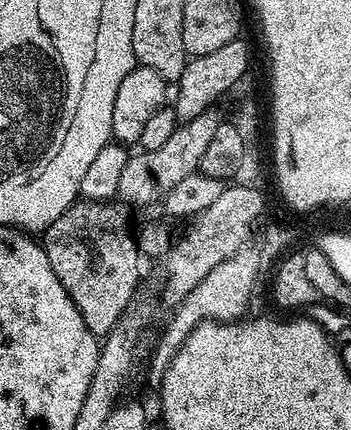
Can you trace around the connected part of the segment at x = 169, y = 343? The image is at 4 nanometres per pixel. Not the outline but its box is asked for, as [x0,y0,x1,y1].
[148,248,259,388]

